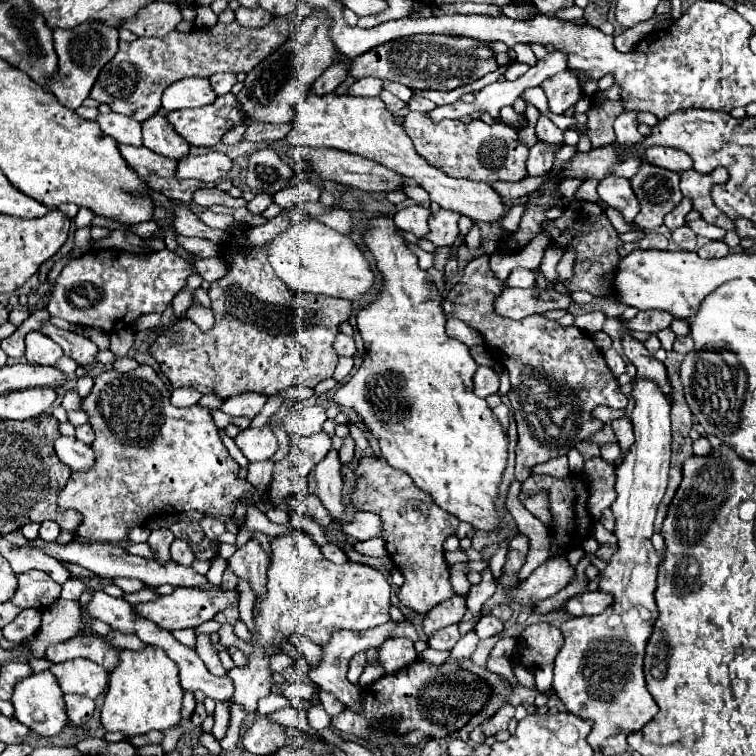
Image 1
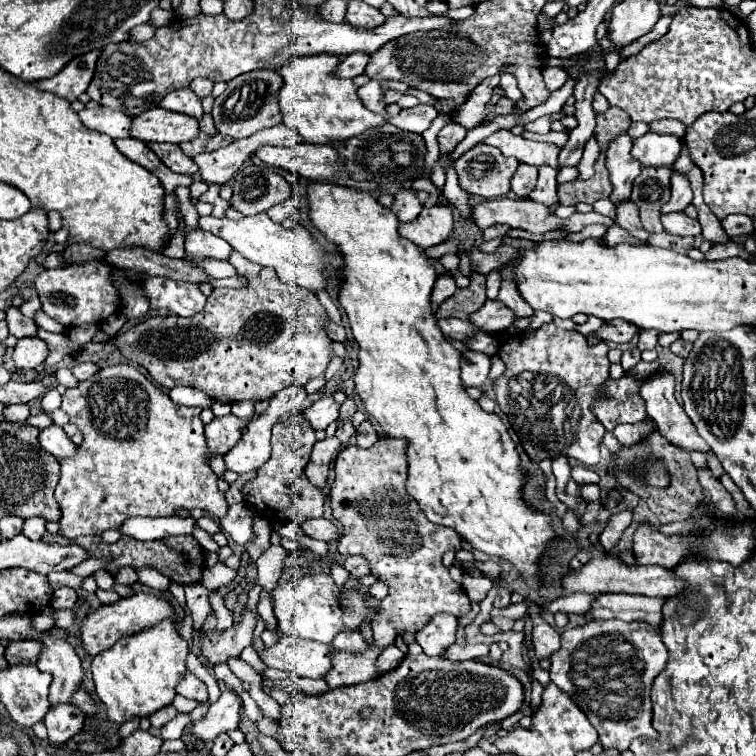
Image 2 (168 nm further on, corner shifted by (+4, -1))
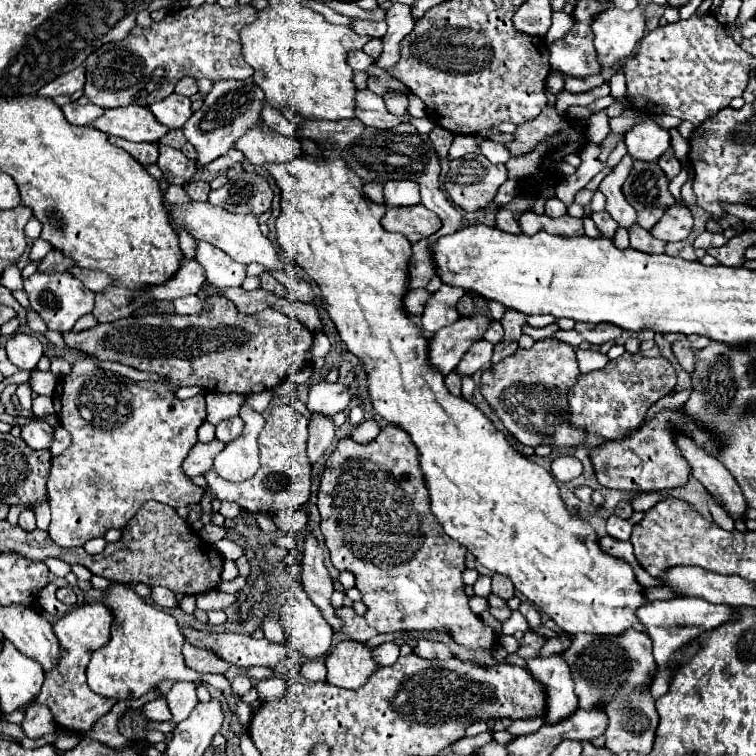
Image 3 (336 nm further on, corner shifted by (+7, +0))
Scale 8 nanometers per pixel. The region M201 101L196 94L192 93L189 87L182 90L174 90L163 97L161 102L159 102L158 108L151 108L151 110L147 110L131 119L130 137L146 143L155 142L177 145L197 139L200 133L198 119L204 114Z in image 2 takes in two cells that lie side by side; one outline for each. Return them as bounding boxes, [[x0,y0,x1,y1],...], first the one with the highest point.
[[159,87,204,119],[130,108,198,145]]

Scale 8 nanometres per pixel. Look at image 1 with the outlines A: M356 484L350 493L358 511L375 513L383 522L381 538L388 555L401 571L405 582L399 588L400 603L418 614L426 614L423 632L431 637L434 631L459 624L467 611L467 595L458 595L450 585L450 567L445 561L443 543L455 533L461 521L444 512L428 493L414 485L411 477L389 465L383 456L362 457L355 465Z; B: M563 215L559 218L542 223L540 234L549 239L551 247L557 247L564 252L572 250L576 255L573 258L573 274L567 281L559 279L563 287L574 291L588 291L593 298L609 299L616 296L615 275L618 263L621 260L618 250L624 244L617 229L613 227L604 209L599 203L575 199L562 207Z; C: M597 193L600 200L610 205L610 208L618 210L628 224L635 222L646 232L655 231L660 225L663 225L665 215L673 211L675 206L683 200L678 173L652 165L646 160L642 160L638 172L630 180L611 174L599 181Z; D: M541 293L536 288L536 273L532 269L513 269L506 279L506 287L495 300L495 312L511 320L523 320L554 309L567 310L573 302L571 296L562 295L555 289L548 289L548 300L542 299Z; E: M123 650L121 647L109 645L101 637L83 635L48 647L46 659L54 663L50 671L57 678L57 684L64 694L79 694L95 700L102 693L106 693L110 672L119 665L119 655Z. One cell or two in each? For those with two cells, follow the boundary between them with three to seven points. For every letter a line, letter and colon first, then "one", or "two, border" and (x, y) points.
A: two, border (456, 594), (452, 594), (438, 602), (426, 614)
B: one
C: two, border (630, 180), (630, 187), (639, 205), (639, 210), (633, 219), (634, 221)
D: two, border (506, 286), (521, 287), (535, 288)
E: two, border (54, 664), (71, 658), (84, 657), (101, 664), (109, 672)

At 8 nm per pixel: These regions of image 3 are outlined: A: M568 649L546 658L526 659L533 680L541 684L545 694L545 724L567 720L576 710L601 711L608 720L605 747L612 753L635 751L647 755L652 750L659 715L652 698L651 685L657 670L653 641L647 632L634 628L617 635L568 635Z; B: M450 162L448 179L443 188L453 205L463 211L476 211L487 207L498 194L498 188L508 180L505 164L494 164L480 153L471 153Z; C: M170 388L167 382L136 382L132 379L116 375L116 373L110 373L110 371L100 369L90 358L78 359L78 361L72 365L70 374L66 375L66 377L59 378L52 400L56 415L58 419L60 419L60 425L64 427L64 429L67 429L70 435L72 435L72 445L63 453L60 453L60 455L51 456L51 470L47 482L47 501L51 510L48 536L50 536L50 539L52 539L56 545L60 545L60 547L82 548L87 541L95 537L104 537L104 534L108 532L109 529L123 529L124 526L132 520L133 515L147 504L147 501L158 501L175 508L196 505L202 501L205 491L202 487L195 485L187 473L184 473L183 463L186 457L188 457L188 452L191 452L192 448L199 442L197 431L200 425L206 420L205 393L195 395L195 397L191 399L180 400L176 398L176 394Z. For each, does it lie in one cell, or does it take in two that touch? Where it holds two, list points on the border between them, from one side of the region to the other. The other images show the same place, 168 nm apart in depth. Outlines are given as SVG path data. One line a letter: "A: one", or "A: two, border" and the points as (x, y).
A: two, border (560, 654), (561, 658), (568, 665), (579, 707)
B: one
C: one

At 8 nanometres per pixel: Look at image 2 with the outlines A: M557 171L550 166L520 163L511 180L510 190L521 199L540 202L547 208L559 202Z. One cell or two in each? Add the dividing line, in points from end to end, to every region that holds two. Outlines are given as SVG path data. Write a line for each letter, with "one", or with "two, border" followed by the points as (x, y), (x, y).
A: two, border (538, 167), (535, 187), (528, 195), (528, 198)

